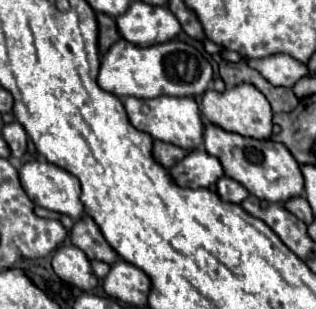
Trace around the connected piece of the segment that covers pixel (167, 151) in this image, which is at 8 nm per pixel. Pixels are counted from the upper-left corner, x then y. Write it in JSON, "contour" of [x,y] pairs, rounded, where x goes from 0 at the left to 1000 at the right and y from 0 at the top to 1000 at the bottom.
{"contour":[[[509,453],[484,460],[484,498],[491,498],[497,524],[509,524],[522,544],[541,544],[541,531],[560,531],[598,492],[604,485],[585,485],[585,479],[566,479],[554,466],[528,466],[528,460],[509,460]]]}

